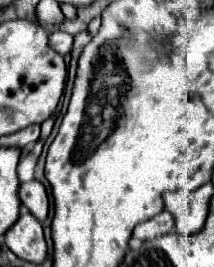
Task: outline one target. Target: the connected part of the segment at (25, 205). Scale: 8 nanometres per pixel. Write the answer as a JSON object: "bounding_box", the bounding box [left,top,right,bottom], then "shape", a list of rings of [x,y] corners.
{"bounding_box":[17,152,49,228],"shape":[[[30,152],[25,158],[23,158],[19,162],[19,165],[17,168],[18,177],[20,180],[19,200],[21,200],[19,216],[21,216],[21,214],[23,214],[23,212],[31,212],[31,214],[33,214],[33,216],[35,216],[35,218],[37,218],[37,220],[39,220],[39,224],[41,224],[41,228],[43,228],[42,222],[43,222],[43,220],[45,220],[45,218],[47,218],[47,212],[49,212],[49,198],[47,198],[47,192],[45,192],[45,186],[43,186],[43,184],[41,184],[41,182],[39,182],[39,180],[31,180],[31,181],[25,182],[25,175],[24,175],[24,173],[27,173],[27,165],[36,165],[37,160],[38,159],[33,156],[32,152]]]}

